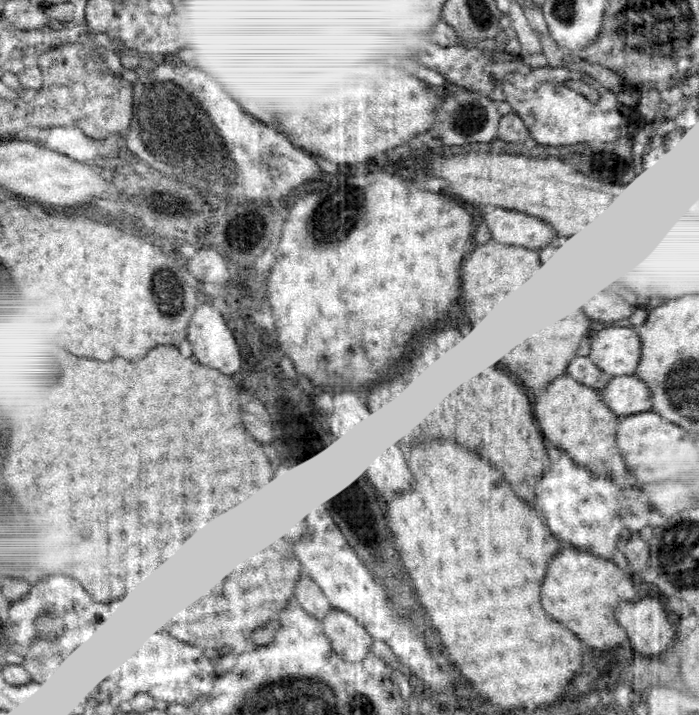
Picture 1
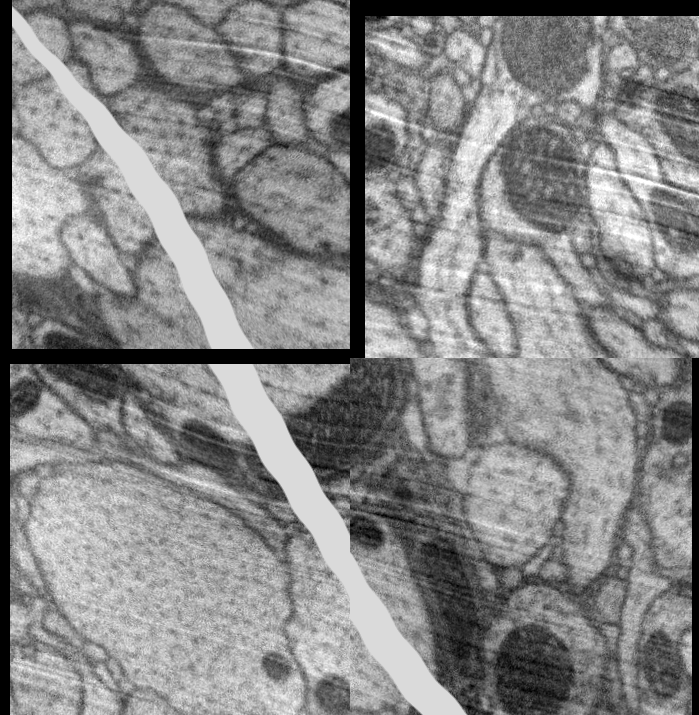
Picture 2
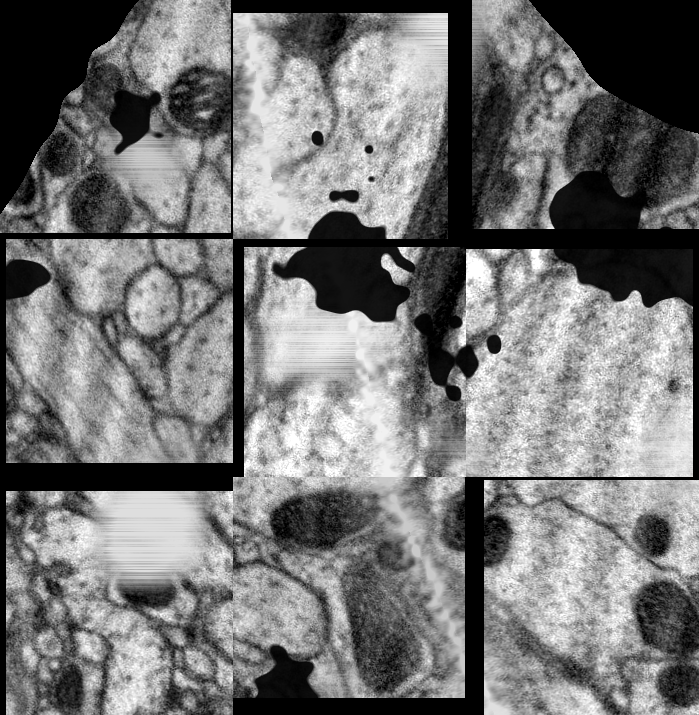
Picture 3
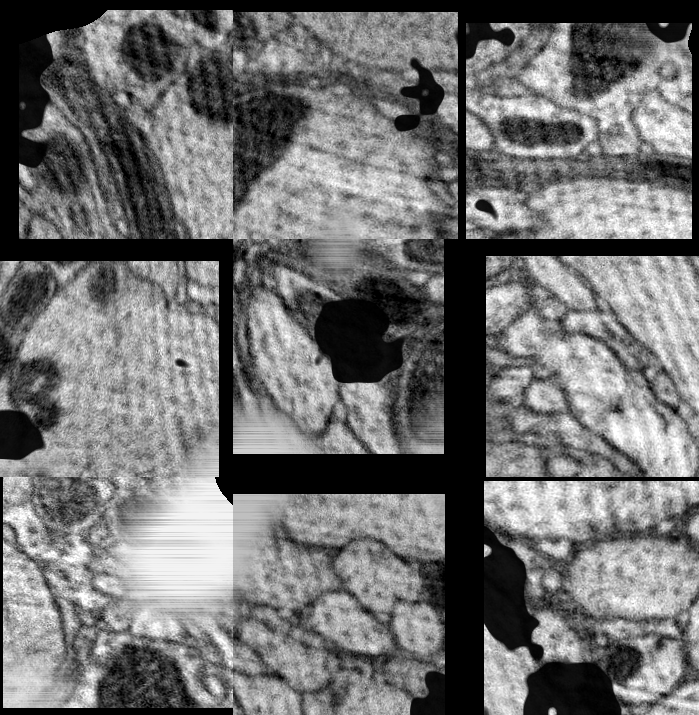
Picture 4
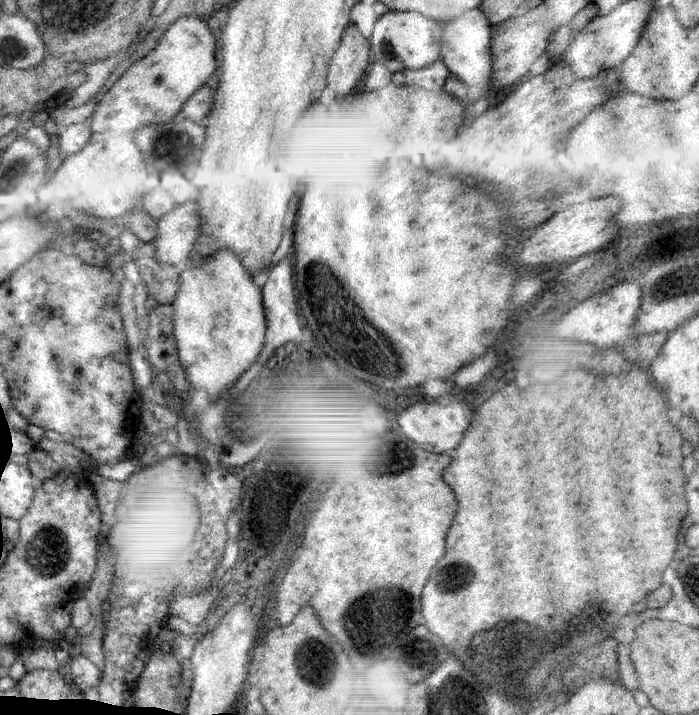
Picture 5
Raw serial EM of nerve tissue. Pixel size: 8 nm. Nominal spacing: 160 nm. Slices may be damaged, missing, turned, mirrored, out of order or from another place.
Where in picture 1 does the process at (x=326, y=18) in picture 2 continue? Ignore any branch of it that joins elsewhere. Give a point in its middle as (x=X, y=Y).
(x=688, y=356)

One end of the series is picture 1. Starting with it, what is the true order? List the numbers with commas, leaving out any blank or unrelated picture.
1, 3, 5, 4, 2

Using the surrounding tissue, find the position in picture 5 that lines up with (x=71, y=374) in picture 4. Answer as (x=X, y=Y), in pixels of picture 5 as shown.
(x=477, y=579)

